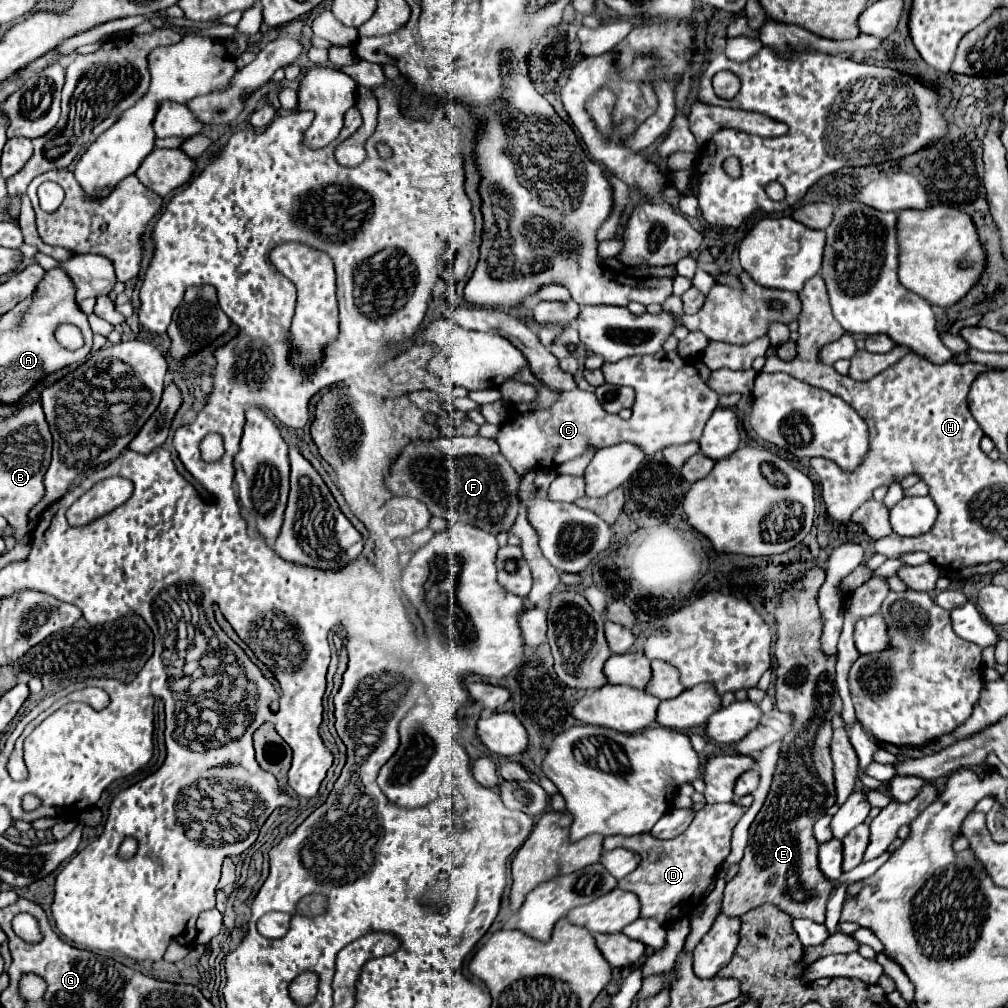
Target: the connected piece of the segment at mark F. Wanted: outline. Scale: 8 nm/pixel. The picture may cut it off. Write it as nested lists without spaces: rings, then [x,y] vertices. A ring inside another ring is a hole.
[[[472,436],[416,440],[408,444],[392,464],[386,486],[394,496],[422,500],[434,516],[442,516],[448,522],[466,522],[490,534],[500,534],[510,532],[518,516],[520,480],[522,476],[502,456],[496,440]]]

